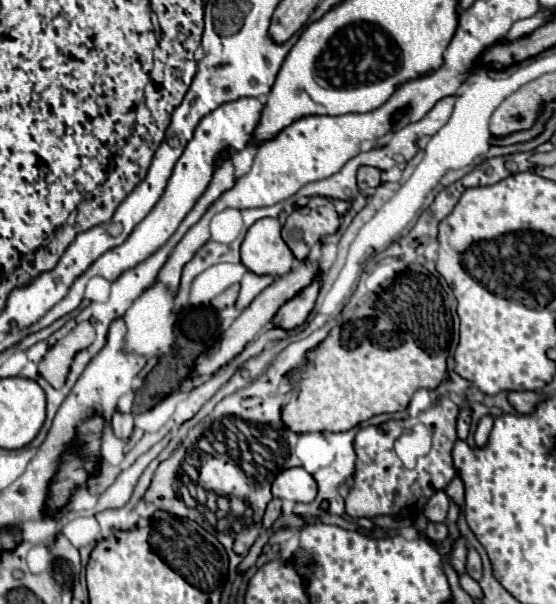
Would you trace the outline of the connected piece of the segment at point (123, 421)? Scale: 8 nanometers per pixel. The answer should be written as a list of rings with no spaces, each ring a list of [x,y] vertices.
[[[115,412],[113,418],[111,418],[111,428],[115,432],[115,436],[121,440],[121,442],[127,442],[131,438],[131,432],[133,432],[133,418],[129,414],[121,414],[121,412]]]

